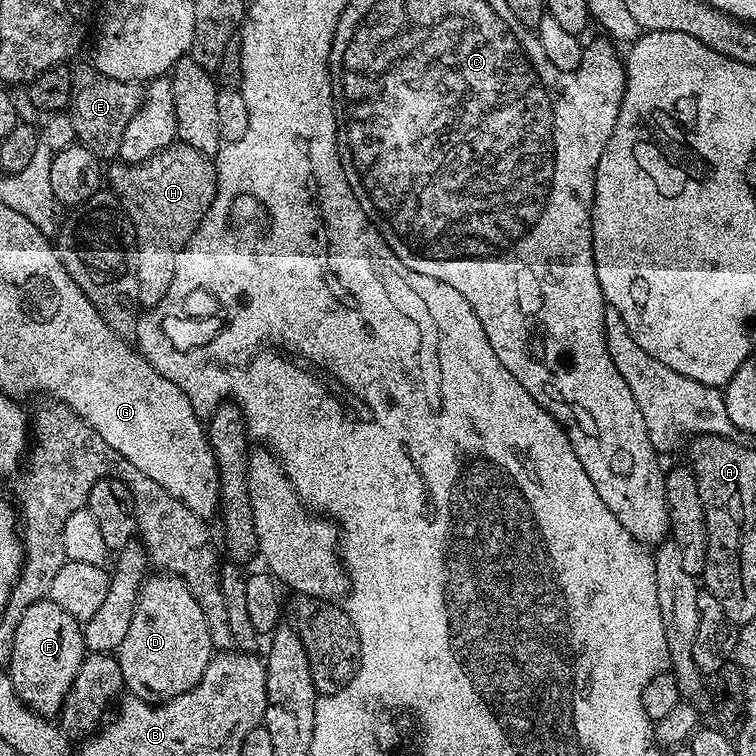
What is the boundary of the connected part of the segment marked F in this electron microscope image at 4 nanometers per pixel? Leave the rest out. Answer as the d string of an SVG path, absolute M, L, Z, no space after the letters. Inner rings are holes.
M55 599L39 600L22 614L18 630L14 630L14 646L6 665L6 675L12 680L20 701L31 712L56 718L85 655L81 621L66 614Z

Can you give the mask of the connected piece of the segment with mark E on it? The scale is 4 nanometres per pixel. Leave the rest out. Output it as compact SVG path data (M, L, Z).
M92 62L80 64L77 68L73 67L71 82L70 115L74 122L77 141L90 149L101 162L119 157L122 134L126 134L130 118L134 118L134 114L140 108L141 85L118 82L118 78L106 78L106 74L99 72Z

